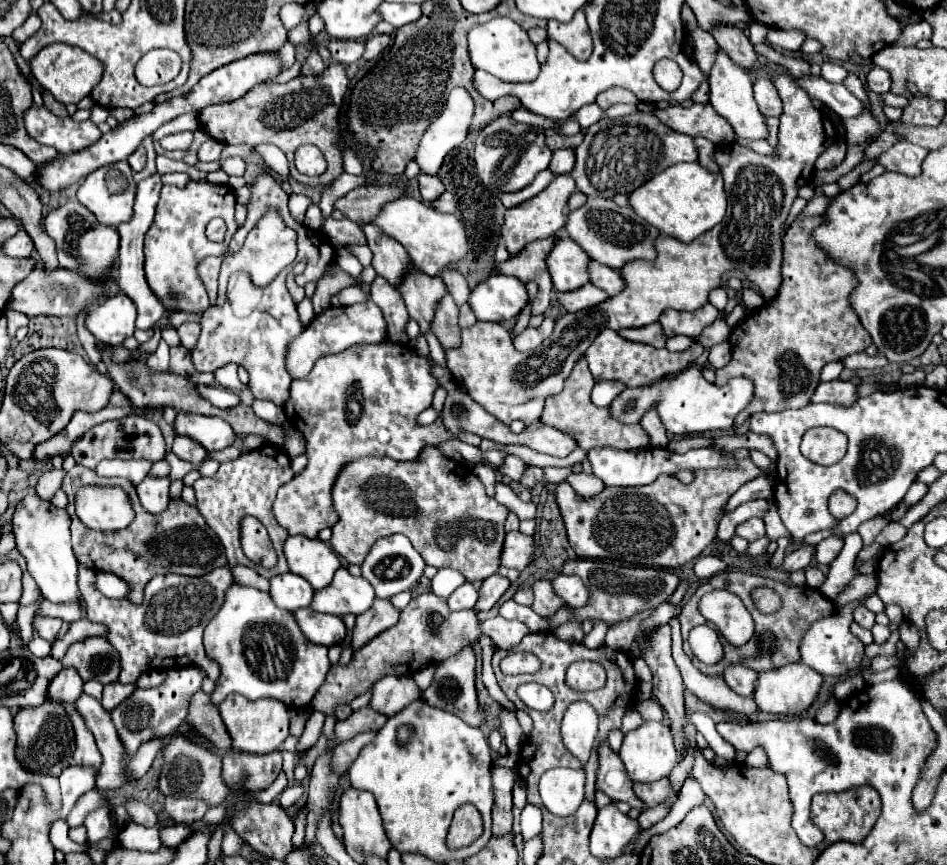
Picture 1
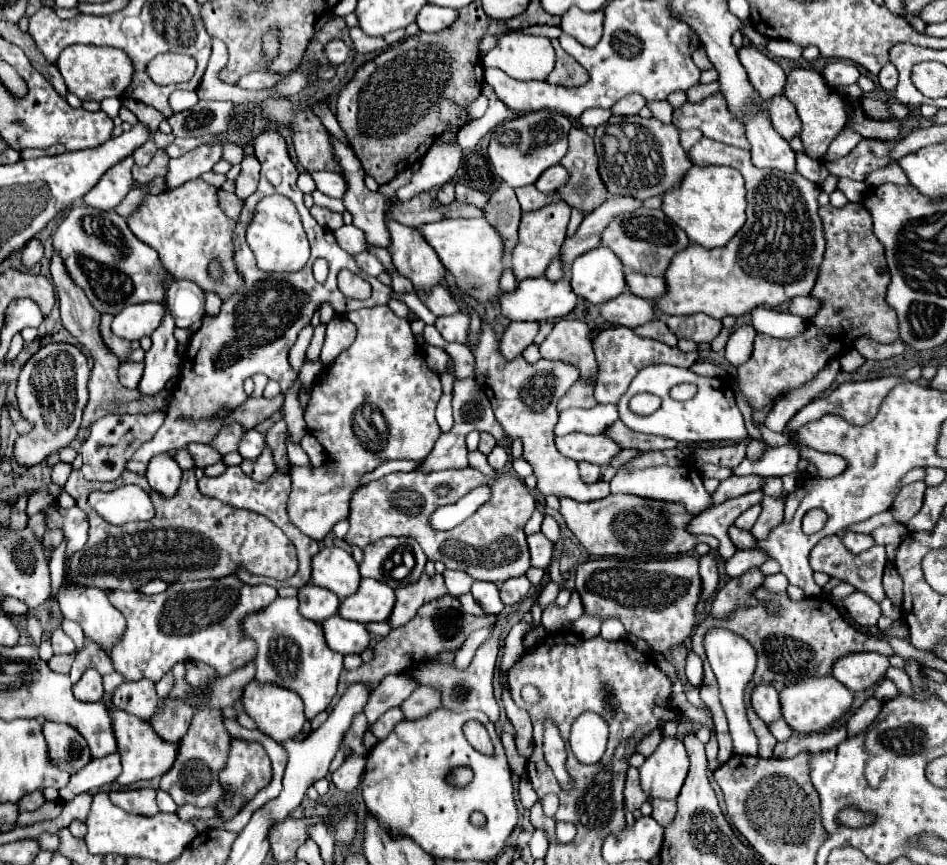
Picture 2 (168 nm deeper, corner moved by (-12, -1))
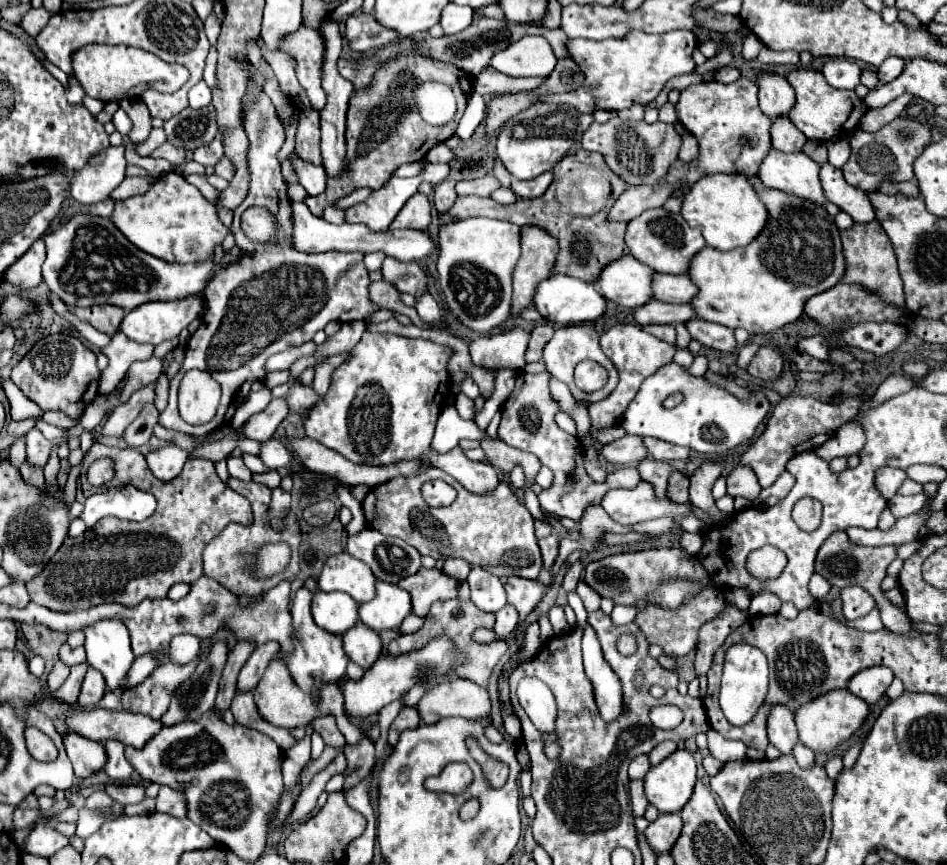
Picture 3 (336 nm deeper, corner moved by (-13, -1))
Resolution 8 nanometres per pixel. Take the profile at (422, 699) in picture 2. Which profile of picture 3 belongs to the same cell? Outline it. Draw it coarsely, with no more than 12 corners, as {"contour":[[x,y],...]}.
{"contour":[[455,677],[427,691],[423,723],[489,717],[485,687]]}

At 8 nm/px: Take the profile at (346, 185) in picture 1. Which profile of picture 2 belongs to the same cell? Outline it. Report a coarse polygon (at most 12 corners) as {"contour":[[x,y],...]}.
{"contour":[[312,173],[316,187],[342,199],[348,181],[340,173]]}

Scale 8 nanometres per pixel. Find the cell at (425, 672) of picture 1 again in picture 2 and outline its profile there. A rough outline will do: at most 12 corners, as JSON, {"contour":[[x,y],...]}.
{"contour":[[402,673],[386,675],[370,693],[370,725],[398,707],[420,683]]}

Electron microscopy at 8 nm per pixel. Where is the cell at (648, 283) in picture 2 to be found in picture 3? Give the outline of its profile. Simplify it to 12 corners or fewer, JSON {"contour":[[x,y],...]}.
{"contour":[[655,273],[655,299],[691,303],[699,289],[689,275]]}

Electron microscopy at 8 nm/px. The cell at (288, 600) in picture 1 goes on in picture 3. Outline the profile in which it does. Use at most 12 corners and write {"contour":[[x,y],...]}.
{"contour":[[347,593],[313,597],[315,623],[343,635],[357,625],[359,603]]}

